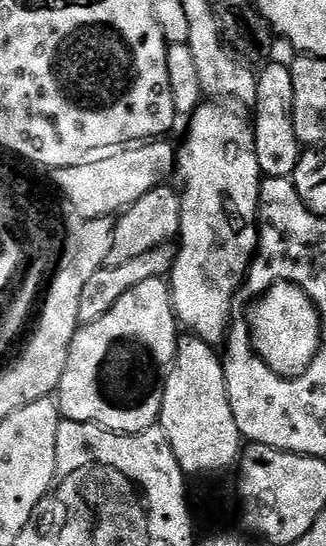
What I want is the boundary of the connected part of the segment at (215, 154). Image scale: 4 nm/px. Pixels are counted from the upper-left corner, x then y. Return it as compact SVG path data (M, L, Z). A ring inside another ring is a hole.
M218 101L203 102L189 116L190 128L176 155L176 171L179 176L182 174L182 248L177 248L174 270L170 272L168 282L179 324L211 345L221 344L225 340L232 322L230 314L234 311L234 298L238 290L243 290L258 249L258 191L262 188L264 176L256 157L251 120L247 116L245 119L241 110L233 109L238 110Z

